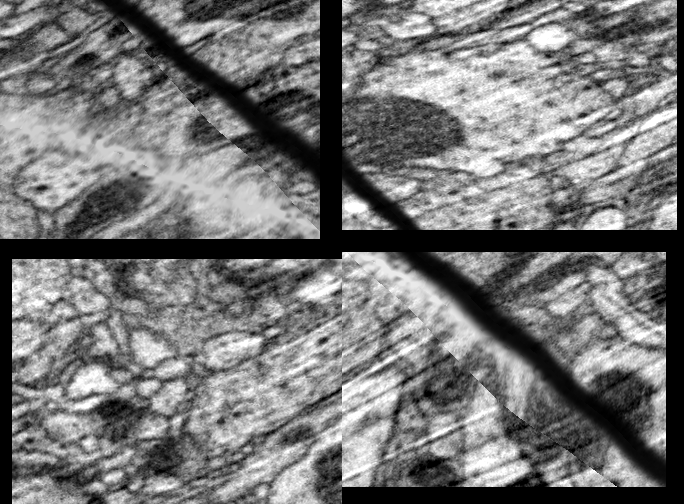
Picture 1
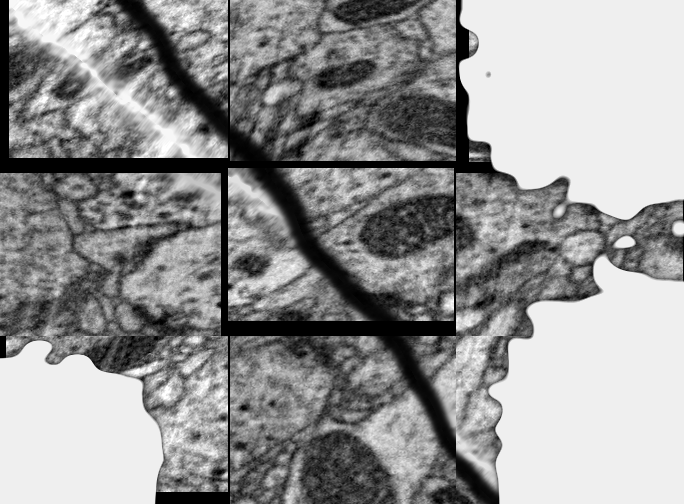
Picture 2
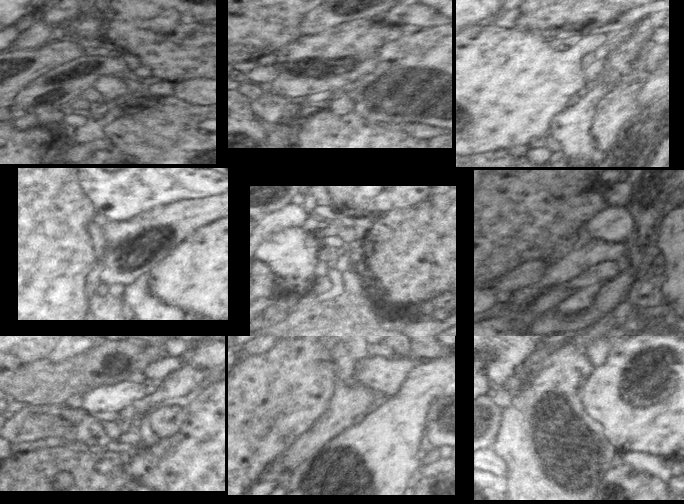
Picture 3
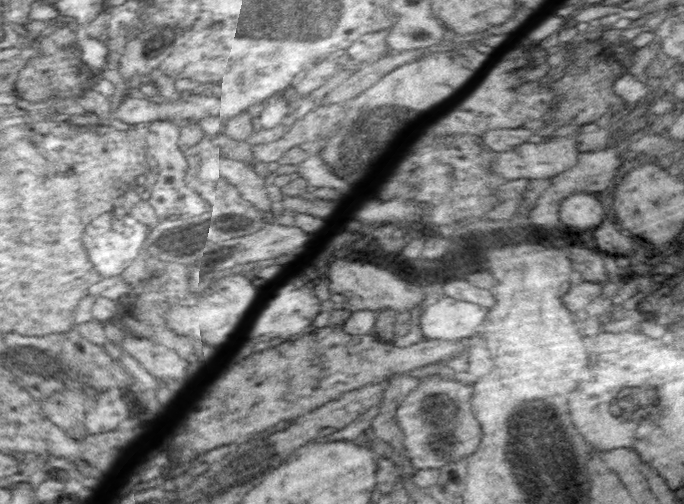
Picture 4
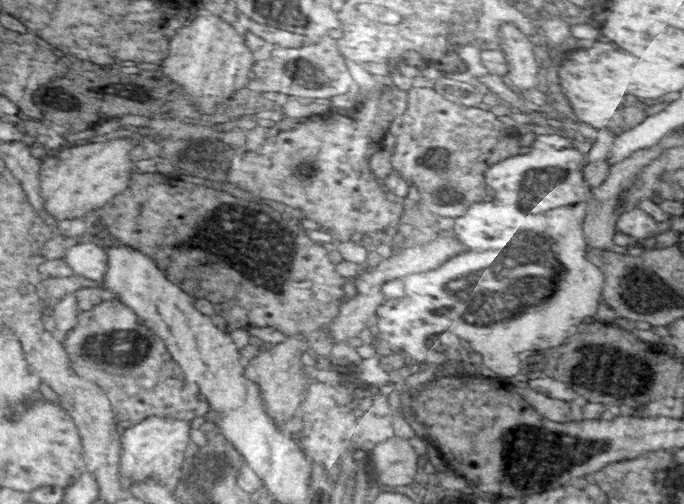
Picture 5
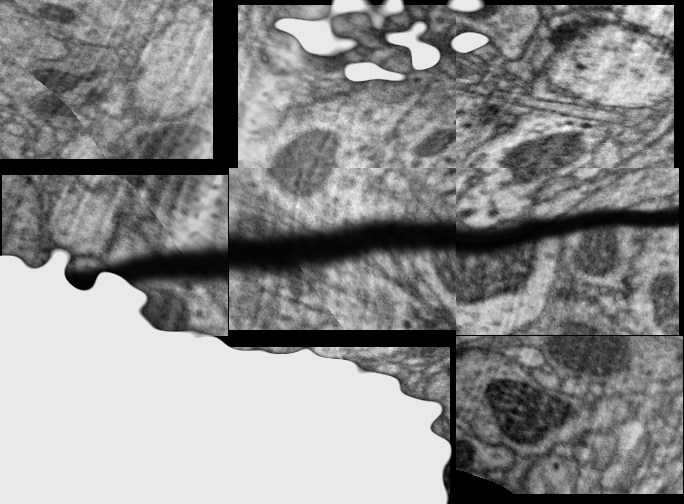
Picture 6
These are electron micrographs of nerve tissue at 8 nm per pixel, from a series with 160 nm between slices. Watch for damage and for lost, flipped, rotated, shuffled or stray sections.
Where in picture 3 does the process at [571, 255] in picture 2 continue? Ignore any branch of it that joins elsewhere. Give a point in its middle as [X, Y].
[615, 224]

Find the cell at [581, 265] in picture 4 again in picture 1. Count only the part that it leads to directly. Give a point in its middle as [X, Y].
[605, 294]

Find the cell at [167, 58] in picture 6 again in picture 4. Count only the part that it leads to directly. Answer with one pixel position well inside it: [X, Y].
[467, 0]

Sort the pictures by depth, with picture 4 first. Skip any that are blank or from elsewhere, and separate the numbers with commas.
4, 1, 3, 2, 5, 6

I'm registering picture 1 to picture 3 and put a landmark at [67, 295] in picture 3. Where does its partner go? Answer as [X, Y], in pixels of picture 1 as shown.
[36, 273]

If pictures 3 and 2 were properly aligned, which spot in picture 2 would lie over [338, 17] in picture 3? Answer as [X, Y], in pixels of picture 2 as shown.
[345, 25]

